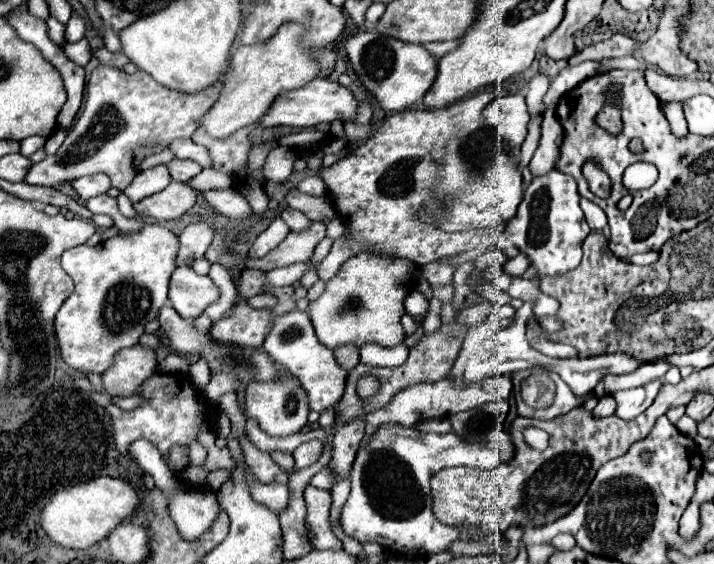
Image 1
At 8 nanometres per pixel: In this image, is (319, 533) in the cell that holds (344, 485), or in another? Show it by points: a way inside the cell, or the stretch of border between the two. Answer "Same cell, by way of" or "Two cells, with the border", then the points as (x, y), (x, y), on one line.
Two cells, with the border (331, 490), (333, 498), (331, 509), (331, 525), (333, 526)

